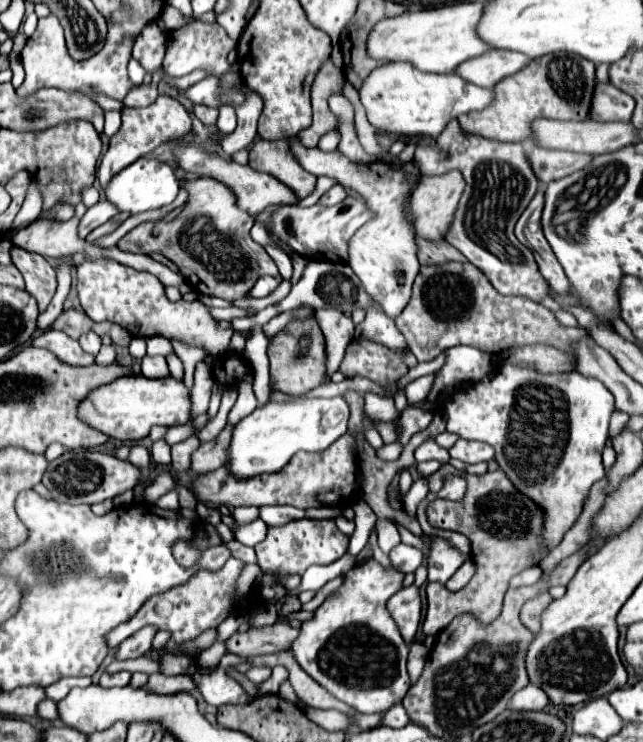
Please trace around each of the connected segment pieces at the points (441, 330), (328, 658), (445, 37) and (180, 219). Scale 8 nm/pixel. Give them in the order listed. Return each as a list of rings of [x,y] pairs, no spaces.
[[[444,263],[436,267],[422,267],[412,289],[412,299],[396,317],[398,331],[406,337],[410,351],[418,361],[432,361],[442,351],[454,345],[470,345],[484,353],[500,353],[524,345],[552,345],[564,353],[570,353],[576,361],[574,343],[590,333],[582,327],[564,327],[558,323],[552,311],[524,297],[500,295],[486,275],[474,265]]]
[[[374,559],[356,563],[348,573],[344,573],[342,585],[334,593],[330,593],[326,601],[314,611],[314,617],[302,623],[302,633],[292,645],[292,653],[300,667],[326,691],[360,713],[384,713],[400,703],[410,689],[410,677],[406,671],[408,645],[404,643],[398,625],[386,609],[386,601],[402,589],[402,581],[404,573],[386,569]]]
[[[456,3],[382,19],[374,25],[374,31],[370,31],[366,53],[376,61],[406,61],[428,73],[450,73],[460,63],[490,49],[476,33],[482,11],[484,3]]]
[[[210,177],[180,179],[180,183],[188,191],[188,201],[184,203],[182,213],[172,221],[162,219],[134,227],[116,243],[118,249],[146,255],[154,251],[162,253],[180,267],[180,273],[196,291],[222,297],[226,301],[248,295],[258,277],[278,275],[276,263],[264,247],[250,237],[254,219],[236,205],[234,193],[226,189],[224,183]]]

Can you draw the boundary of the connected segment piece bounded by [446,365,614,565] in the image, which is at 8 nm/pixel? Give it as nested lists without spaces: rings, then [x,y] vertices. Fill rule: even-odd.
[[[500,365],[494,373],[462,389],[464,391],[456,391],[446,401],[448,431],[460,439],[490,443],[496,451],[496,463],[512,485],[522,491],[522,495],[534,499],[536,505],[542,505],[542,513],[546,513],[546,529],[542,535],[542,553],[534,557],[534,565],[540,565],[542,557],[560,545],[566,529],[570,529],[578,513],[582,513],[590,487],[604,477],[602,449],[608,441],[614,397],[598,379],[582,375],[538,375],[532,369],[518,369],[512,365]]]

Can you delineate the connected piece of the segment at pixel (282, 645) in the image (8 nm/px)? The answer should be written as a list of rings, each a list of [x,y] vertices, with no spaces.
[[[276,621],[274,625],[250,627],[248,631],[234,633],[234,637],[226,641],[226,649],[242,657],[286,651],[292,645],[292,641],[298,637],[298,633],[300,631],[290,627],[288,623]]]

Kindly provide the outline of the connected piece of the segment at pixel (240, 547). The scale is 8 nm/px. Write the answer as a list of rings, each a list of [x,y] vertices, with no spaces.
[[[232,539],[226,546],[231,551],[231,555],[244,563],[257,563],[257,557],[254,548],[245,546],[235,539]]]

